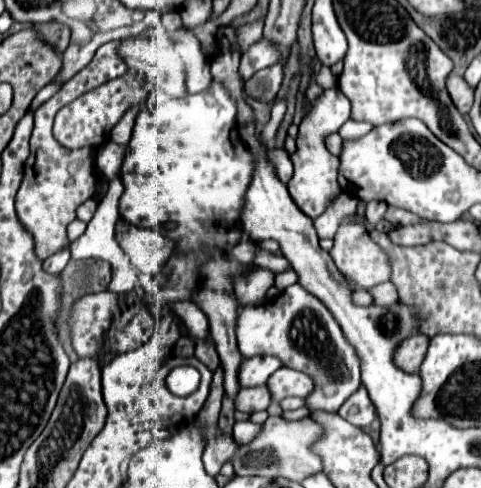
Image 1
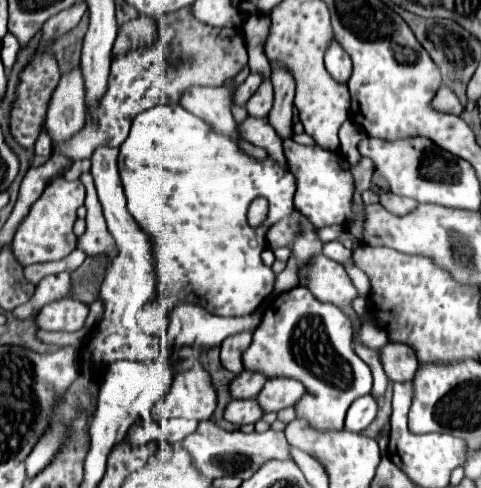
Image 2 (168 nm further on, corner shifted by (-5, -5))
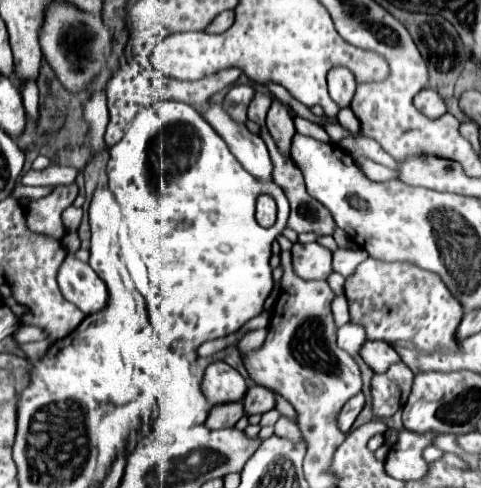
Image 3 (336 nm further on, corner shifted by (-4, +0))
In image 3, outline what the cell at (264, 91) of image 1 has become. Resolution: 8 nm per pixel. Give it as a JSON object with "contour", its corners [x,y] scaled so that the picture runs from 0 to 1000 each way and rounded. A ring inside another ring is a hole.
{"contour":[[[532,191],[520,219],[516,219],[516,244],[536,252],[536,256],[549,256],[549,244],[553,244],[553,232],[557,232],[557,219],[561,219],[561,195],[553,191]]]}

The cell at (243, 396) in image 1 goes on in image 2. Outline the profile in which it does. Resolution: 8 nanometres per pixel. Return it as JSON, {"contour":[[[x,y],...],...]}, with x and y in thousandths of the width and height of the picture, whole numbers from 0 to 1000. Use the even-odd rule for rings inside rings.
{"contour":[[[530,816],[518,820],[480,820],[468,836],[464,857],[489,873],[505,873],[505,869],[530,869],[538,857],[547,852],[547,840],[538,836],[538,828],[530,824]]]}

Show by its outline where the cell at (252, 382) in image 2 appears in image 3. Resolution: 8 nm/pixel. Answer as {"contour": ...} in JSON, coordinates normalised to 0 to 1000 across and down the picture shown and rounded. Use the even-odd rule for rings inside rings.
{"contour":[[[449,740],[428,756],[420,801],[441,830],[453,830],[453,826],[499,822],[511,809],[516,789],[511,777],[491,756],[482,756],[462,740]]]}

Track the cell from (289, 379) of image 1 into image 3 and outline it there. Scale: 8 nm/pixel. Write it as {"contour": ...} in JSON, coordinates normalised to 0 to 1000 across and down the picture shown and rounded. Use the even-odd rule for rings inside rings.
{"contour":[[[520,789],[507,814],[507,834],[511,834],[511,850],[561,842],[574,834],[574,801],[545,789]]]}

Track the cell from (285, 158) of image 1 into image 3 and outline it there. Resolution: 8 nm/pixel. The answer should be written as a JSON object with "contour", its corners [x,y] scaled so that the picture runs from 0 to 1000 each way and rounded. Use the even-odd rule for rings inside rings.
{"contour":[[[337,207],[295,223],[266,256],[258,285],[229,301],[225,383],[254,424],[254,449],[266,461],[279,506],[308,547],[312,596],[299,609],[308,658],[337,695],[353,699],[358,715],[395,736],[416,703],[474,691],[516,654],[541,645],[570,580],[557,539],[565,494],[595,465],[603,416],[565,367],[545,371],[520,359],[399,215]],[[541,395],[570,400],[578,420],[578,449],[561,469],[541,465],[528,449],[528,420]]]}

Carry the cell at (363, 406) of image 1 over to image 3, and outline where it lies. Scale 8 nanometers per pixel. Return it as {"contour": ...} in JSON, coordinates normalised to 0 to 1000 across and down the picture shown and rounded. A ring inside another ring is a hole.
{"contour":[[[744,805],[744,809],[736,809],[736,818],[728,818],[728,822],[719,826],[719,834],[707,842],[707,850],[703,850],[703,875],[707,875],[711,887],[723,887],[723,883],[728,883],[732,867],[740,863],[740,855],[748,850],[748,842],[753,842],[753,834],[757,834],[757,822],[761,822],[757,809]]]}

